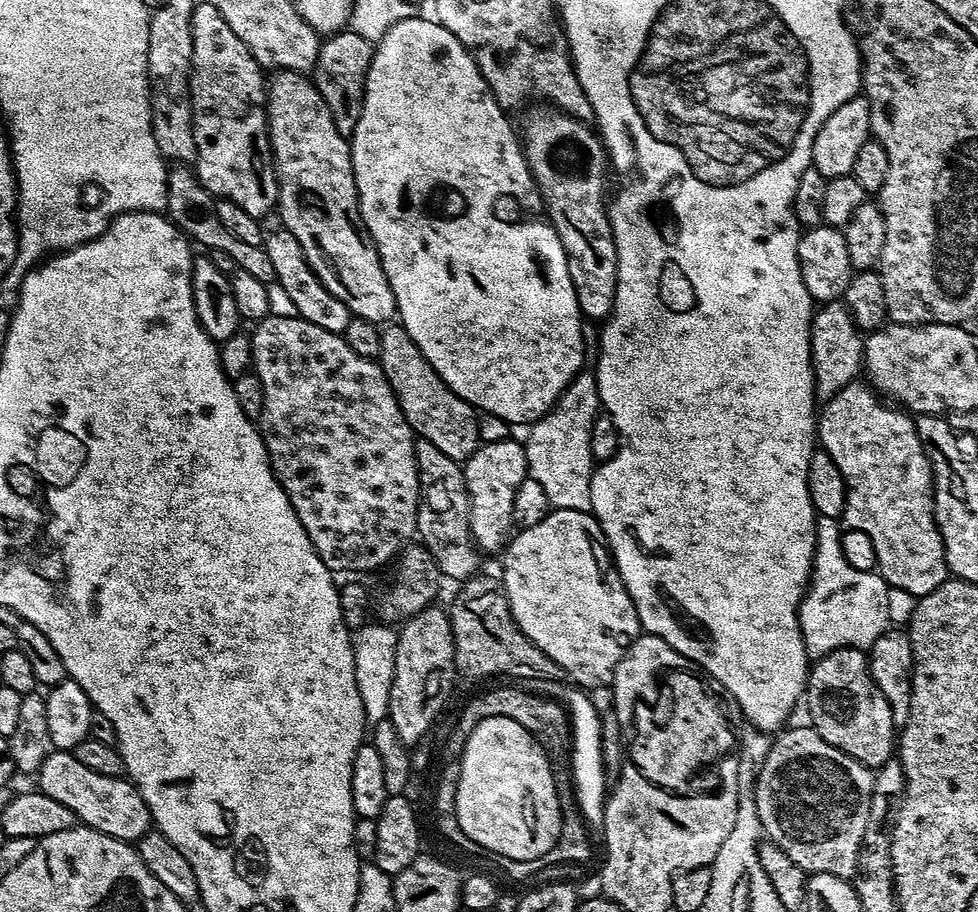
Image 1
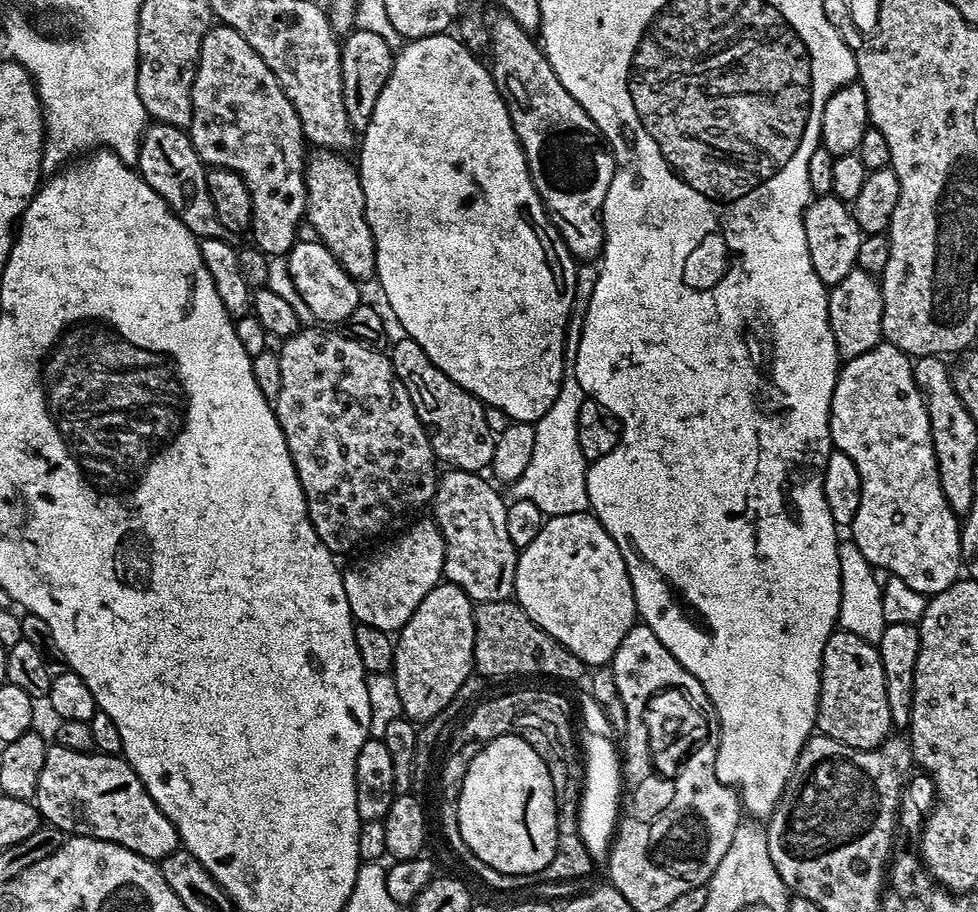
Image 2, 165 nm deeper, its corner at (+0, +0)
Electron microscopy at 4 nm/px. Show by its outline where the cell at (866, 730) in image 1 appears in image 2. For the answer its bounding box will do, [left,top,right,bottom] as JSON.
[814,630,894,748]

